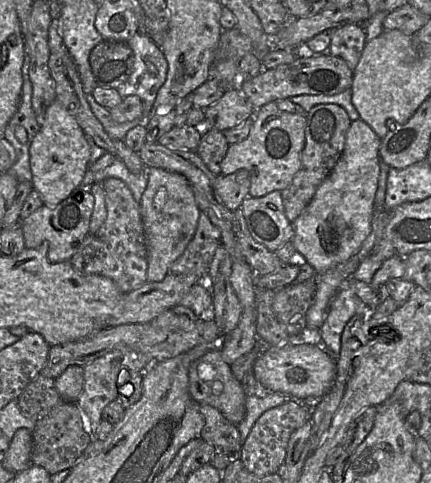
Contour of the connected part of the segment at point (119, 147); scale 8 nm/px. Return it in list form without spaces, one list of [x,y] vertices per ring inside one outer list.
[[[53,18],[49,26],[48,46],[50,53],[49,69],[51,76],[55,81],[57,96],[56,100],[58,100],[69,112],[69,114],[76,119],[85,135],[92,138],[96,145],[106,151],[105,153],[111,153],[116,158],[122,160],[130,172],[134,174],[144,173],[146,167],[138,154],[128,148],[124,141],[110,137],[104,130],[99,120],[92,113],[91,108],[86,100],[86,94],[83,92],[76,64],[63,42],[61,35],[61,23],[59,18]]]

